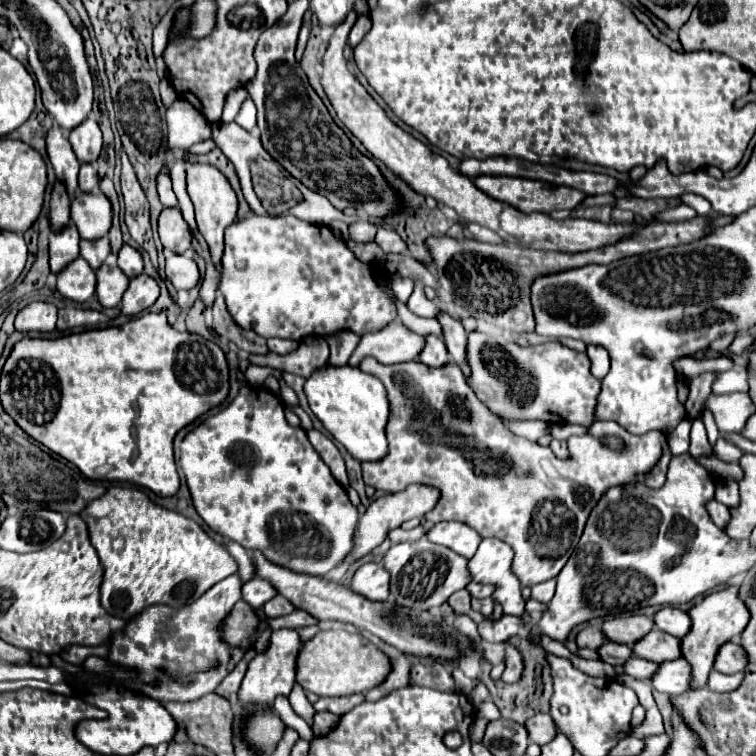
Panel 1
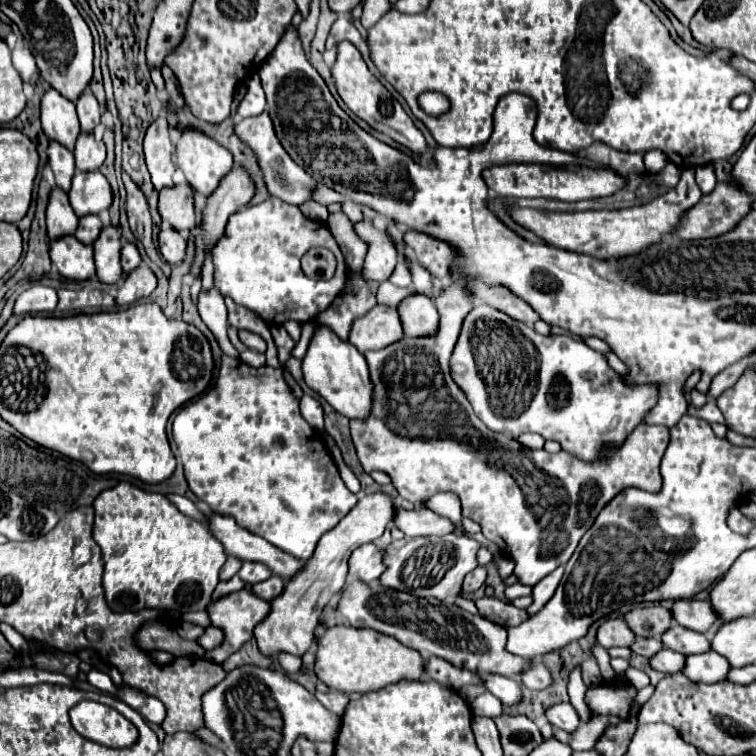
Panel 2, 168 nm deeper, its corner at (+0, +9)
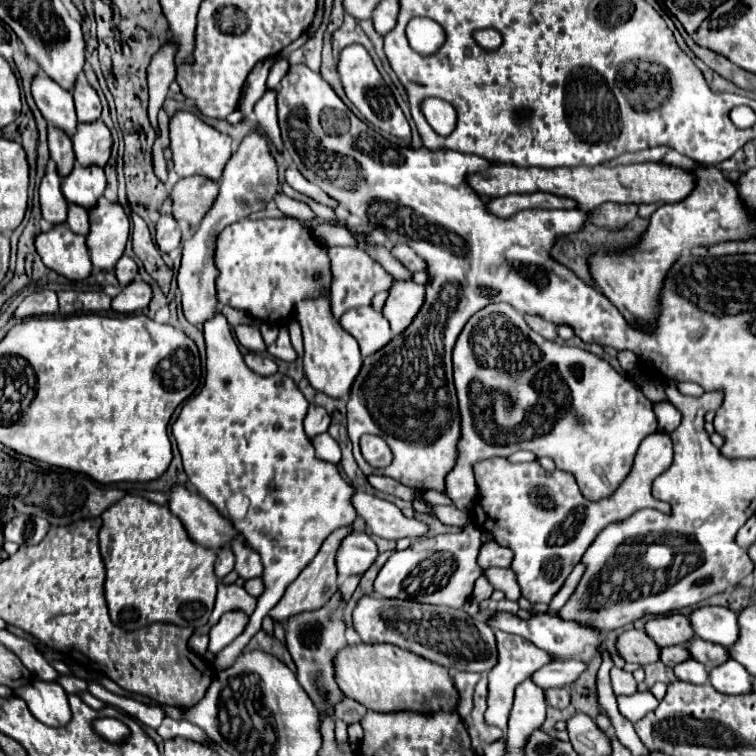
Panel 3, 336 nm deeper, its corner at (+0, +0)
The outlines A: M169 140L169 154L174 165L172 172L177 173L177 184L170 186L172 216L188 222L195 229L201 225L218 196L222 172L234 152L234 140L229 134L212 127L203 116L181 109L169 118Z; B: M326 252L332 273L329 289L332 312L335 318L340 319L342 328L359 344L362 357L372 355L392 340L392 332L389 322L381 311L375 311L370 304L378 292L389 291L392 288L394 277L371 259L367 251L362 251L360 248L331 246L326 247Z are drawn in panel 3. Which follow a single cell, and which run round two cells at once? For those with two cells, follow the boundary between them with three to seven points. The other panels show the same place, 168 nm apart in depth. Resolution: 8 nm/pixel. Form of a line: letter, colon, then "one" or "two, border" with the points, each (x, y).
A: two, border (177, 178), (199, 174), (219, 181)
B: two, border (369, 306), (358, 306), (348, 309), (340, 319)

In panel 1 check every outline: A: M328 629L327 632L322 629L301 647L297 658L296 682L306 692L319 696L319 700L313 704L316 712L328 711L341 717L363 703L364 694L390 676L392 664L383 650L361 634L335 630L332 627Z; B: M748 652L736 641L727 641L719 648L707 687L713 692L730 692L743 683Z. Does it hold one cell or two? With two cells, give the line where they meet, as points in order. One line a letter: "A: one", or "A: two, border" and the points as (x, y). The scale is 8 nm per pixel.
A: two, border (363, 695), (357, 692), (348, 695), (319, 697)
B: two, border (713, 670), (728, 674), (743, 671)

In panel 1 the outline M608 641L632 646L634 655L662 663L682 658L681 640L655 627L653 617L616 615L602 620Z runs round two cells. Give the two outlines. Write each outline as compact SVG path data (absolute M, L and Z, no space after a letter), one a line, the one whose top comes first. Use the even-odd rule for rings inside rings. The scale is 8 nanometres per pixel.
M616 615L602 620L602 631L608 641L632 646L653 631L653 617L644 615Z
M654 627L648 636L633 645L634 655L662 663L682 658L681 640L660 628Z

